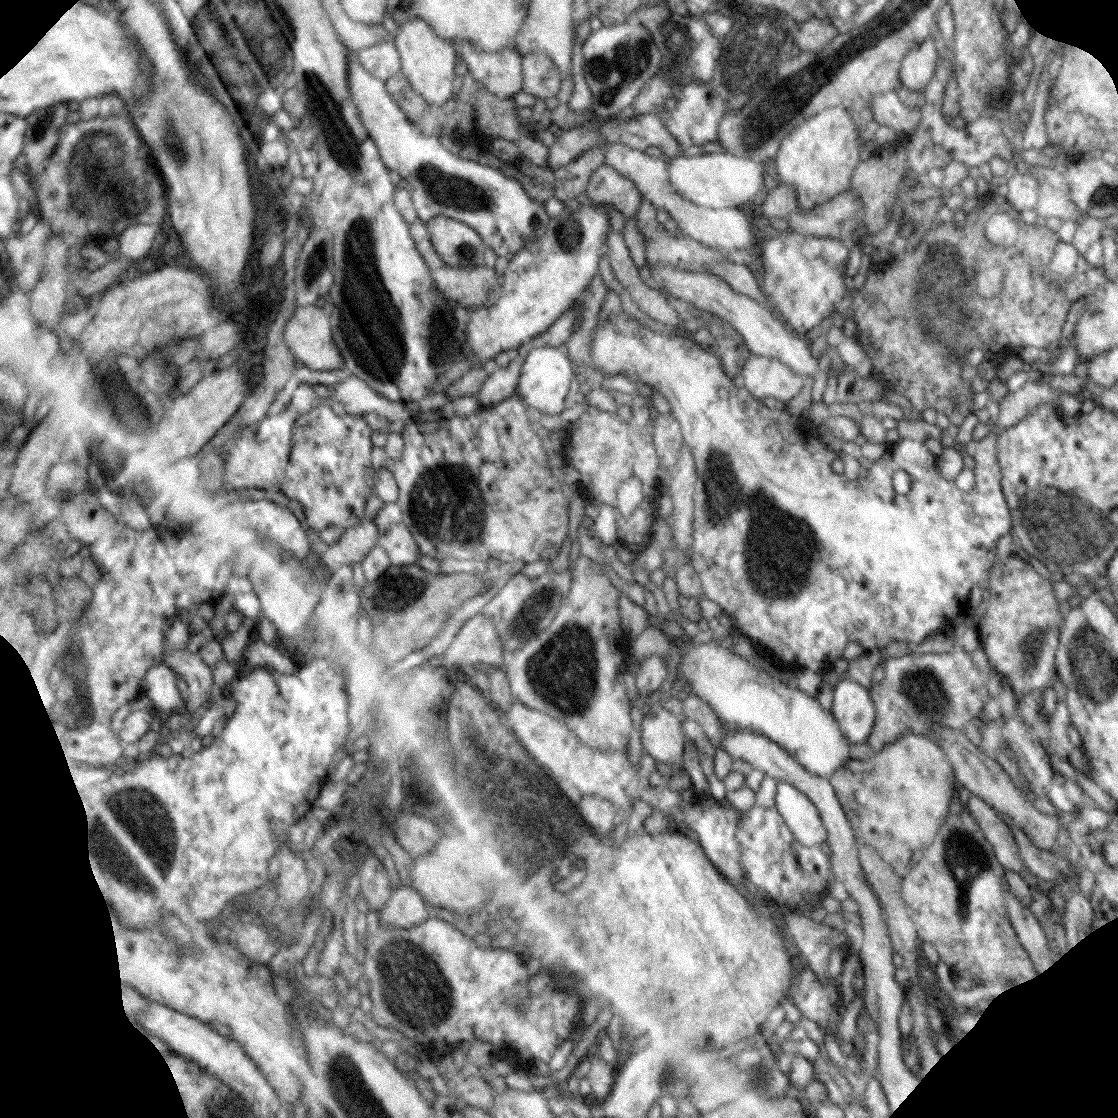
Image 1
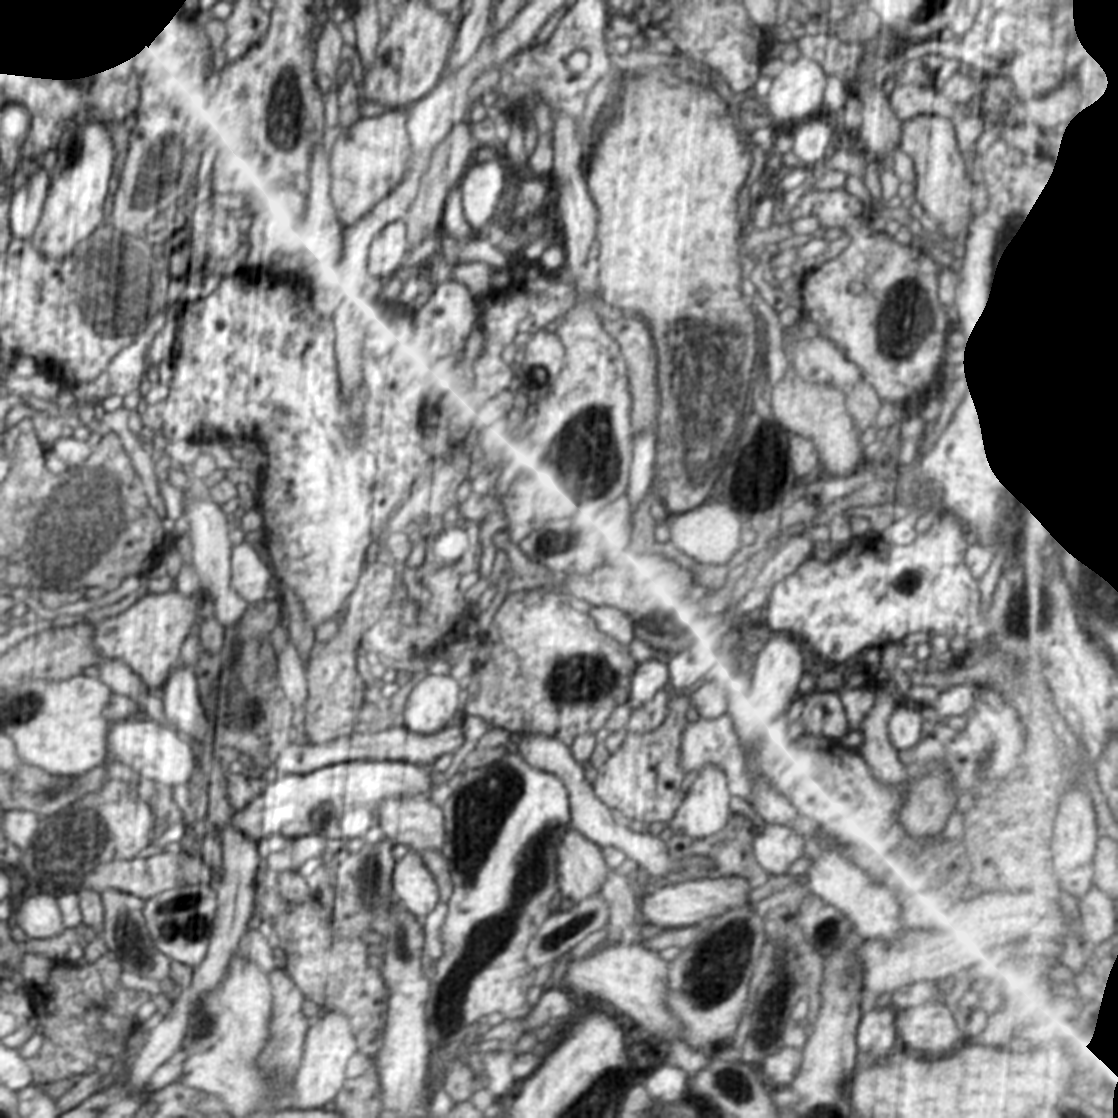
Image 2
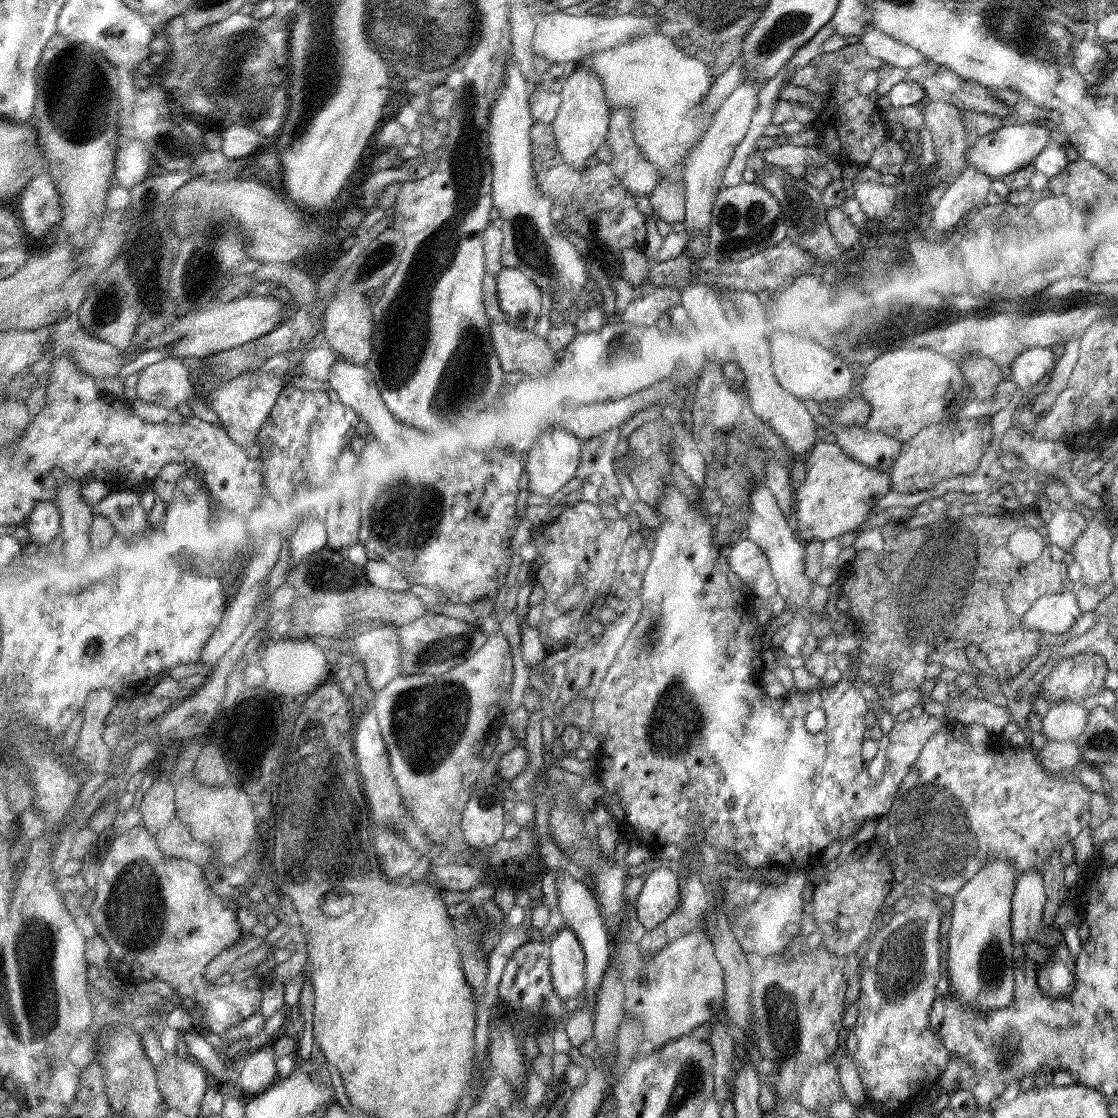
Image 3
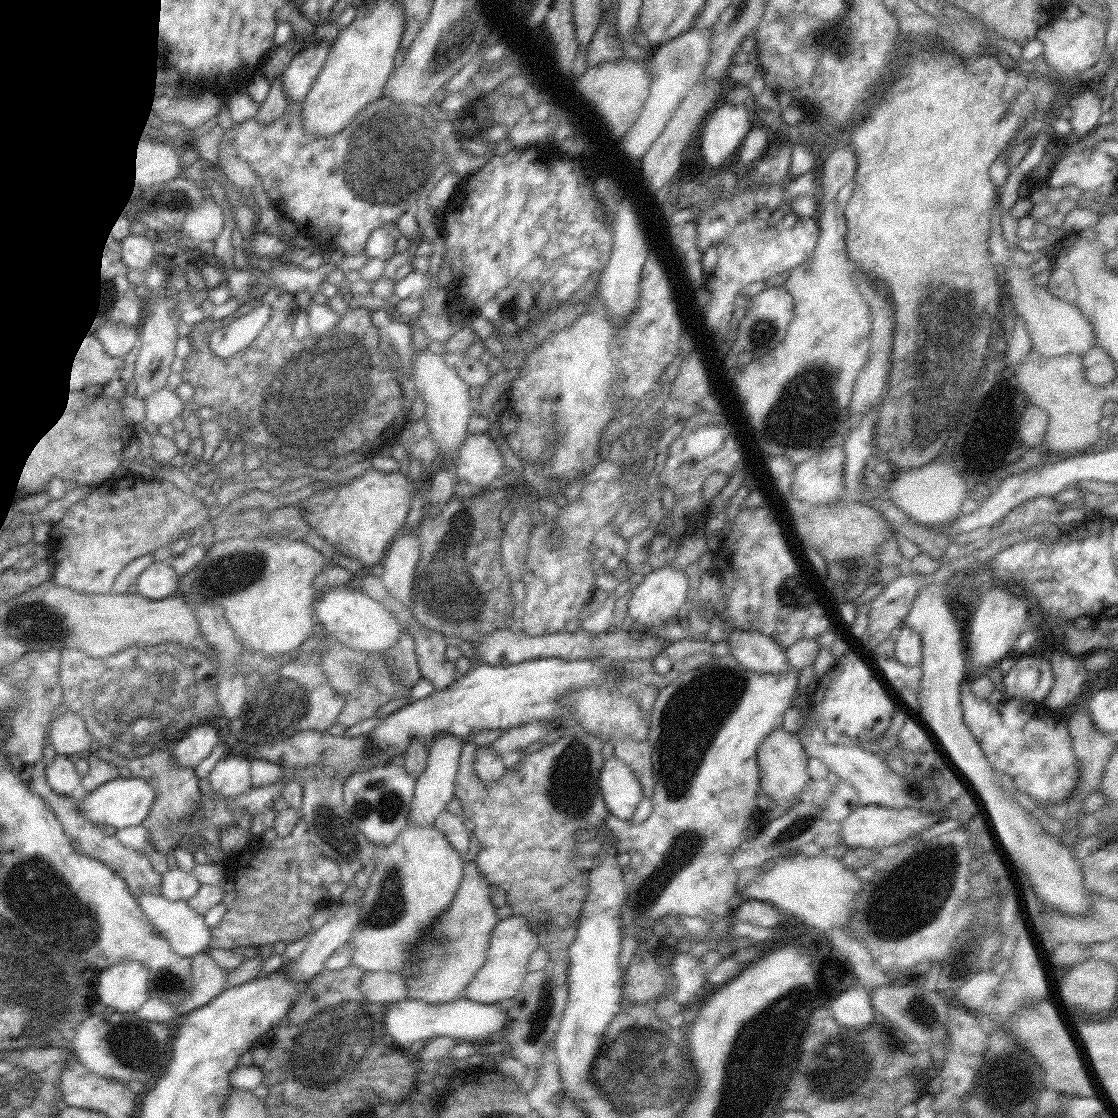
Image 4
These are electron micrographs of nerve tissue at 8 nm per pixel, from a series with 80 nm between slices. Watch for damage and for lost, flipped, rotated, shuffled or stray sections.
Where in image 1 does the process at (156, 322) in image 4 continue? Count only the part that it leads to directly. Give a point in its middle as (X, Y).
(1053, 198)

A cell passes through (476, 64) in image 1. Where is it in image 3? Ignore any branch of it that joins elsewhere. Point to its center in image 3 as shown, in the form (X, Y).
(637, 175)

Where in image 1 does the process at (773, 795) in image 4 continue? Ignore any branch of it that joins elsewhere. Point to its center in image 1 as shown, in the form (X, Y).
(307, 333)

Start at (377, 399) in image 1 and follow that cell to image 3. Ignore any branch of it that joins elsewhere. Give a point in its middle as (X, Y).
(355, 385)

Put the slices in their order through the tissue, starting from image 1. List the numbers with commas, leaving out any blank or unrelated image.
1, 3, 2, 4

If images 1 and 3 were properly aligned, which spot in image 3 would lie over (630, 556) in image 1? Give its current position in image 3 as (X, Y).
(542, 652)

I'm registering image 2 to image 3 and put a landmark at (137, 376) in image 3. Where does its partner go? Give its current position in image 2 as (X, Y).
(806, 864)

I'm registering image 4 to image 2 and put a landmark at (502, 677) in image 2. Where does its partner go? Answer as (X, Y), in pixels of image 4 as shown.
(734, 582)

